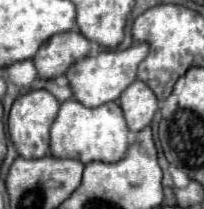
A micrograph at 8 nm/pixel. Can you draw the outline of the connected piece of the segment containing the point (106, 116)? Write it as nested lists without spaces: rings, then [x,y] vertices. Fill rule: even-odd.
[[[64,101],[60,105],[58,117],[50,127],[50,153],[58,159],[78,159],[84,165],[90,161],[102,163],[116,163],[126,155],[128,149],[128,135],[126,119],[118,103],[104,103],[100,107],[88,109],[78,101]]]

